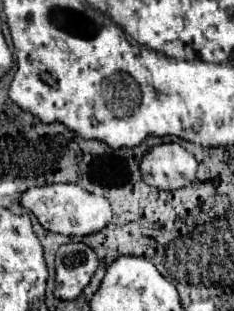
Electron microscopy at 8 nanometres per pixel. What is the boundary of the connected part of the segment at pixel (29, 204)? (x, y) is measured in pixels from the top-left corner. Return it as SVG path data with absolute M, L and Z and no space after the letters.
M54 183L54 185L44 185L44 187L32 187L32 189L22 193L20 205L24 209L30 209L36 215L38 223L46 231L58 233L58 235L70 235L70 237L72 235L84 237L84 235L100 231L112 215L110 205L104 197L92 195L74 183L68 183L68 185L56 185Z

